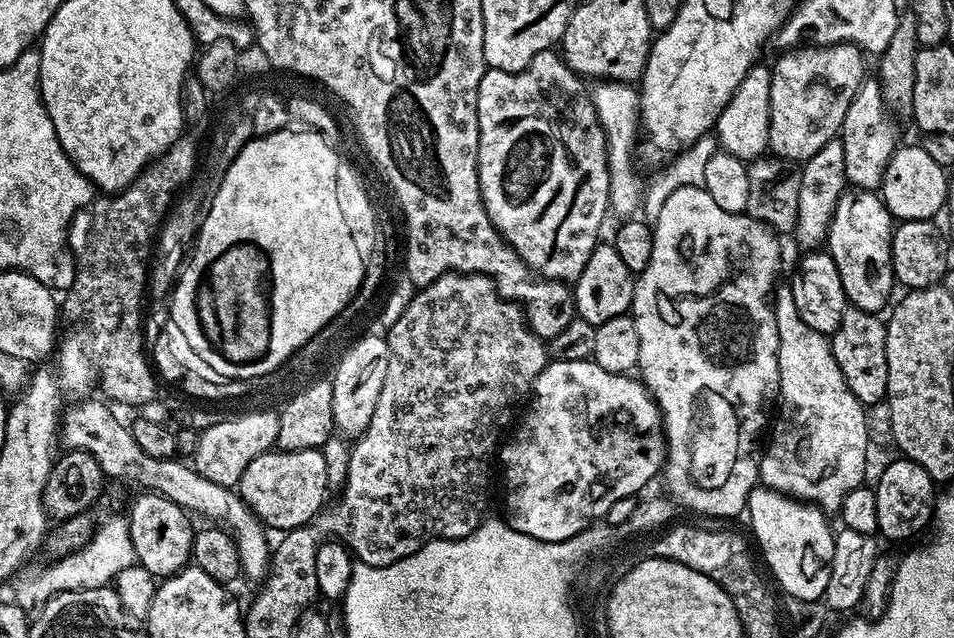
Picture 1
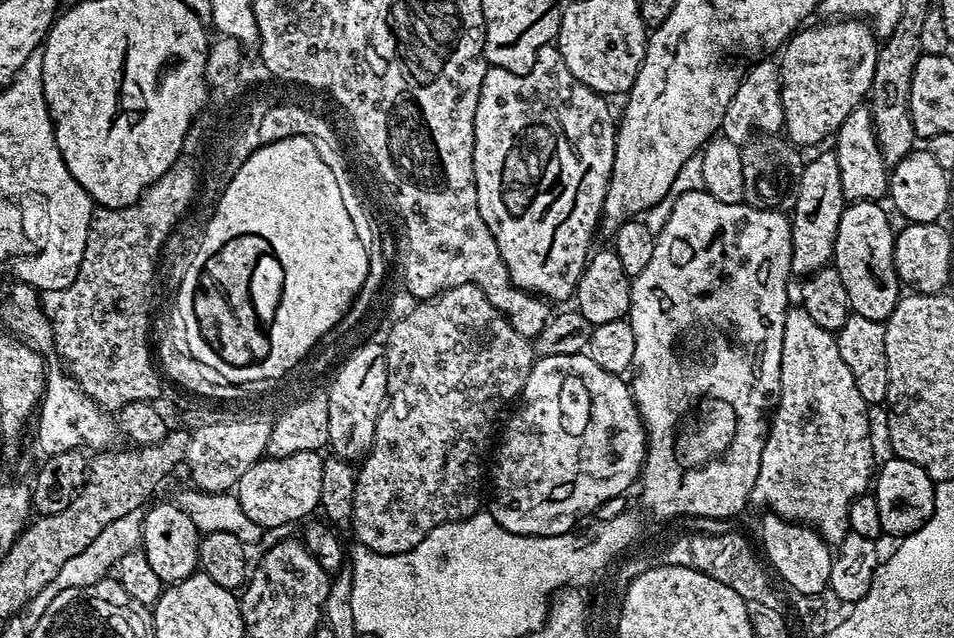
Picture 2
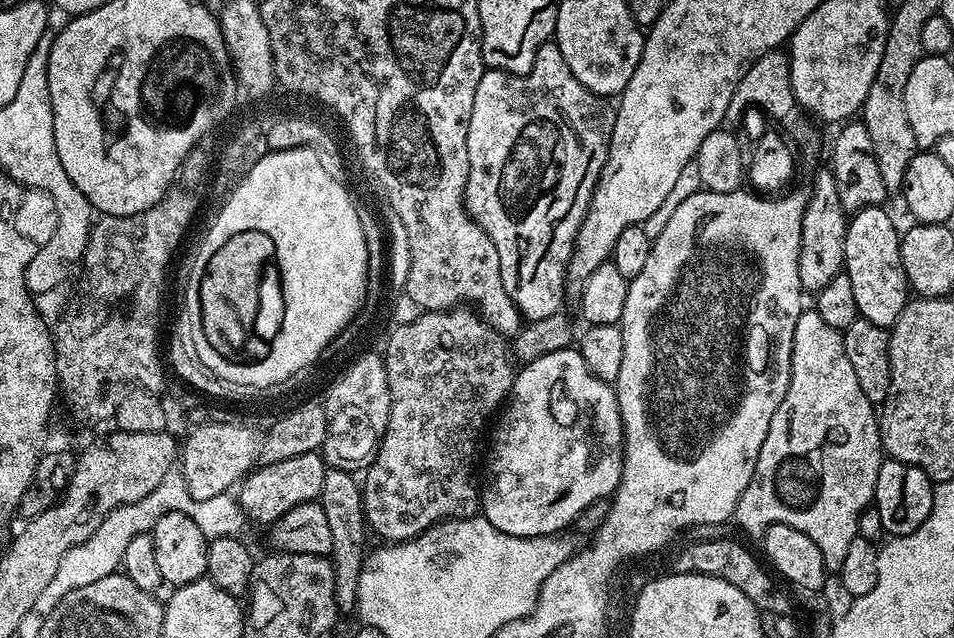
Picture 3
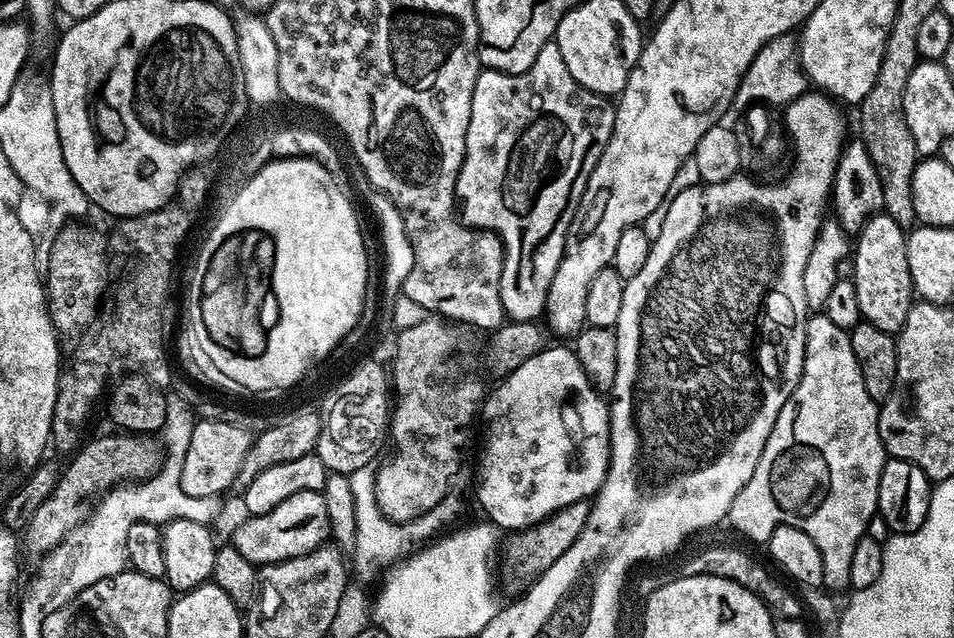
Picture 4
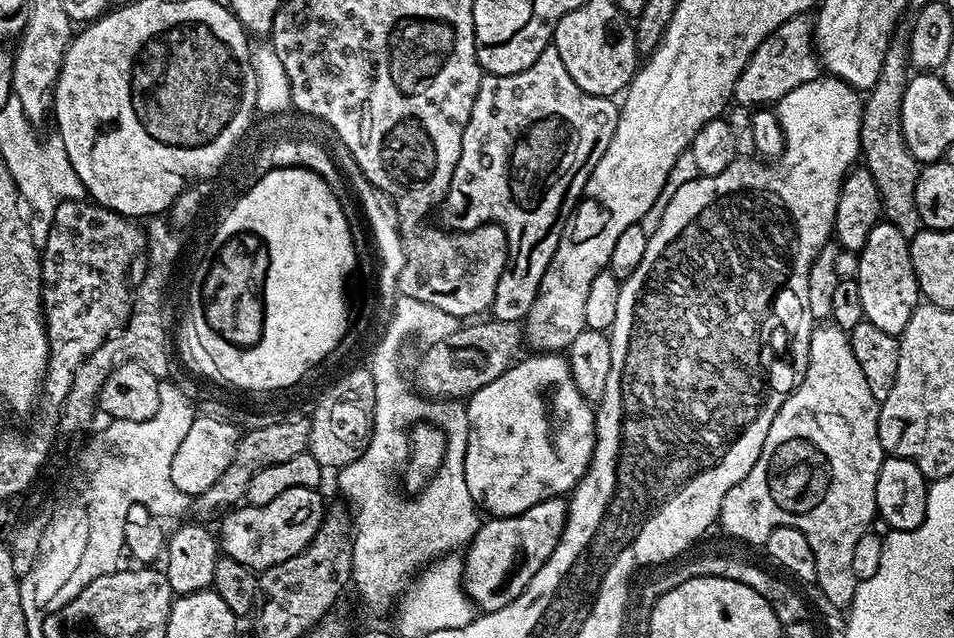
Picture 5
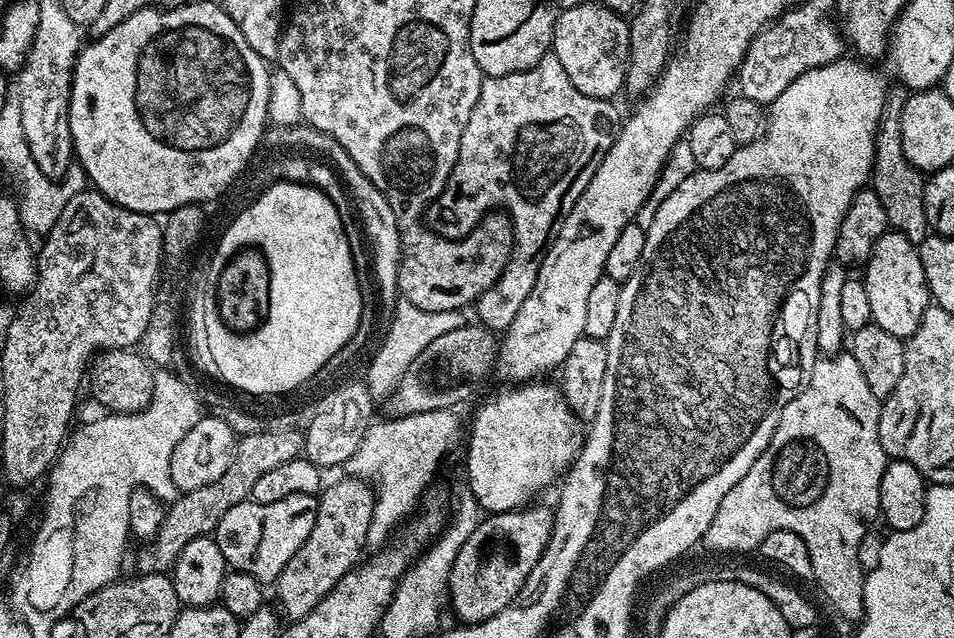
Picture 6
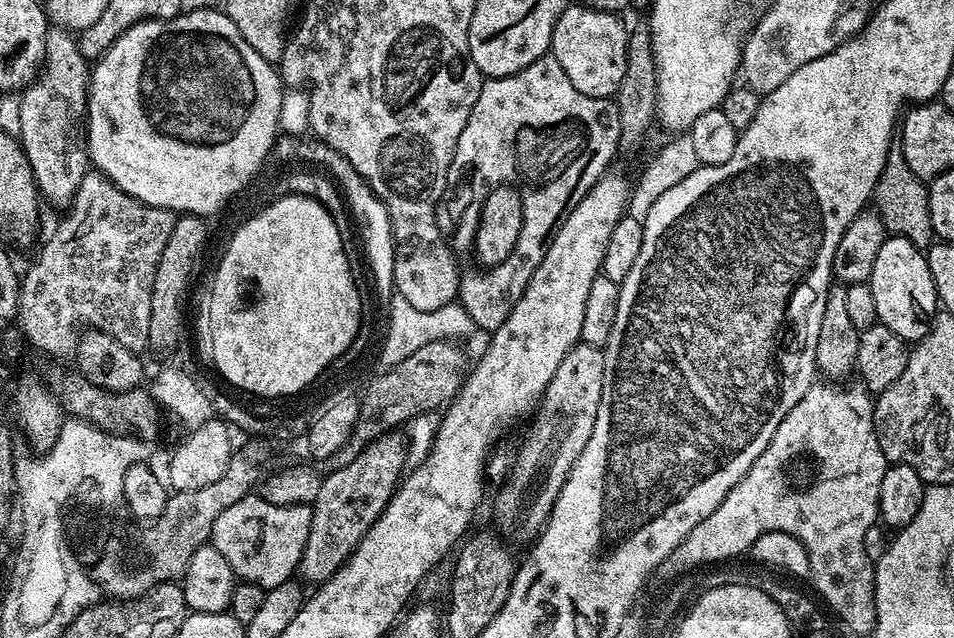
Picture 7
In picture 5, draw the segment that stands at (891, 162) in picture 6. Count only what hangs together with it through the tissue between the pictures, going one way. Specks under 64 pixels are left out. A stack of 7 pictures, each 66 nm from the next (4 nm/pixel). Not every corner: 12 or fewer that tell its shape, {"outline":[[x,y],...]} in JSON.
{"outline":[[908,32],[893,35],[862,100],[860,155],[883,219],[922,231],[922,165],[902,134]]}

